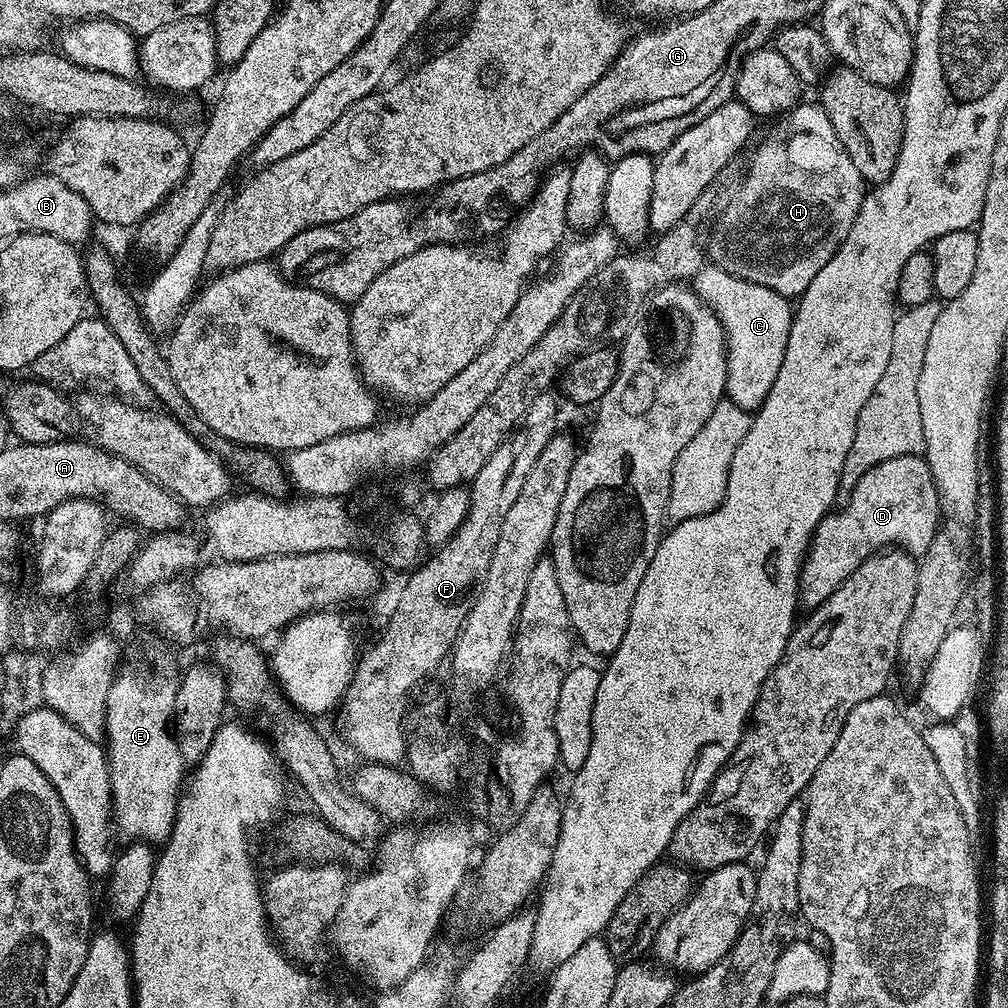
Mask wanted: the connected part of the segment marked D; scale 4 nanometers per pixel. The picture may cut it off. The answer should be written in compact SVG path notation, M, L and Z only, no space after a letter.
M923 455L878 462L878 466L866 470L866 474L858 478L847 495L848 501L844 505L841 503L821 518L800 566L798 596L805 609L811 610L826 602L826 598L830 598L830 594L834 594L834 590L838 590L862 562L877 552L895 546L909 556L919 558L930 550L930 542L934 542L937 532L941 531L938 490Z

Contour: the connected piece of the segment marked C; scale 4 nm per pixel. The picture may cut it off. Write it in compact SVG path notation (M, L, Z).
M713 263L698 270L698 274L690 280L690 287L696 297L703 302L704 307L716 315L724 331L724 347L728 349L728 369L724 387L727 399L733 400L746 411L755 413L770 394L770 386L774 386L774 378L778 378L778 369L782 367L782 358L786 358L786 342L790 338L794 311L789 297L778 294L766 286L746 282L734 274L726 274L726 270Z

